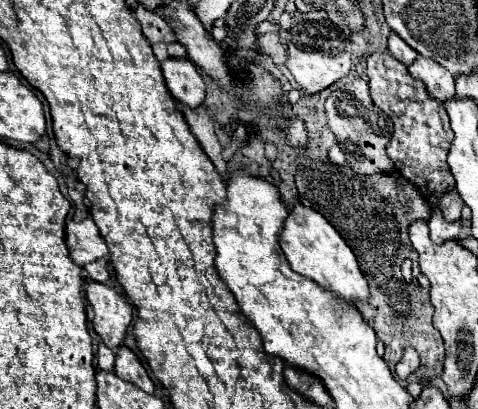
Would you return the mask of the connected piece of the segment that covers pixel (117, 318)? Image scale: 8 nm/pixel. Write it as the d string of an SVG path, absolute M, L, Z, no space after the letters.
M94 280L86 286L86 300L94 310L92 326L96 334L106 346L118 348L132 322L132 304L112 286Z

